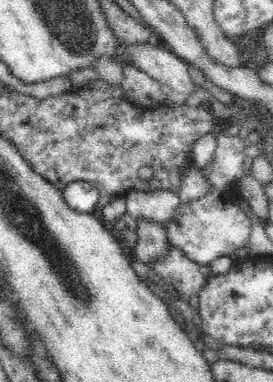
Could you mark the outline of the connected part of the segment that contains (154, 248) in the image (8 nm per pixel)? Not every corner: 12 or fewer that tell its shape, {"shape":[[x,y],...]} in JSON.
{"shape":[[137,219],[136,260],[164,259],[170,242],[158,223]]}

